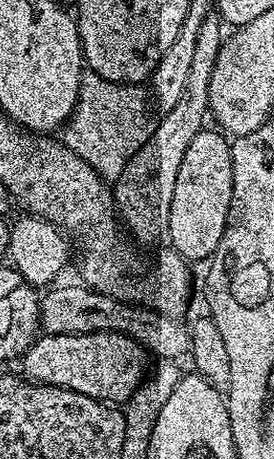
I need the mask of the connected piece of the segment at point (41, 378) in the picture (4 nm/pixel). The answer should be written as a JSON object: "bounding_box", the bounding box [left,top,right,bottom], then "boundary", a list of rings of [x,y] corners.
{"bounding_box":[22,333,149,403],"boundary":[[[44,333],[37,336],[32,346],[25,351],[22,373],[27,380],[35,381],[37,385],[78,391],[95,401],[124,403],[144,380],[149,368],[147,359],[144,346],[124,333]]]}

